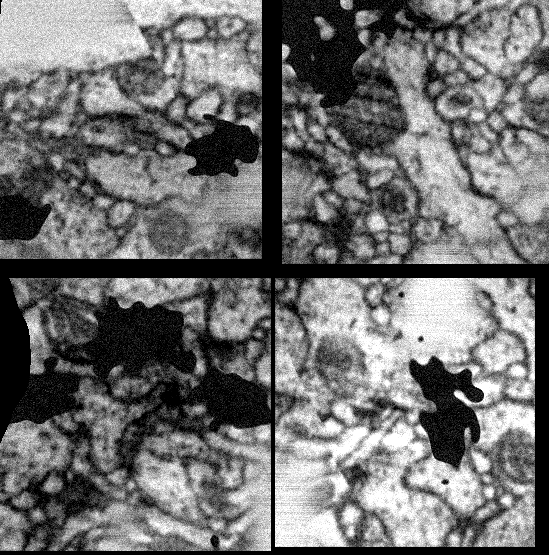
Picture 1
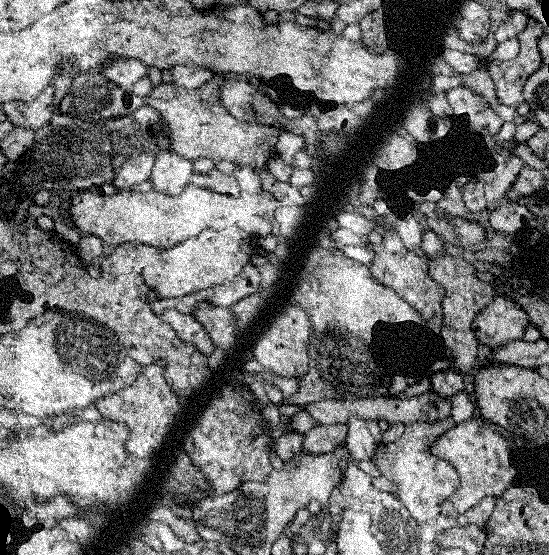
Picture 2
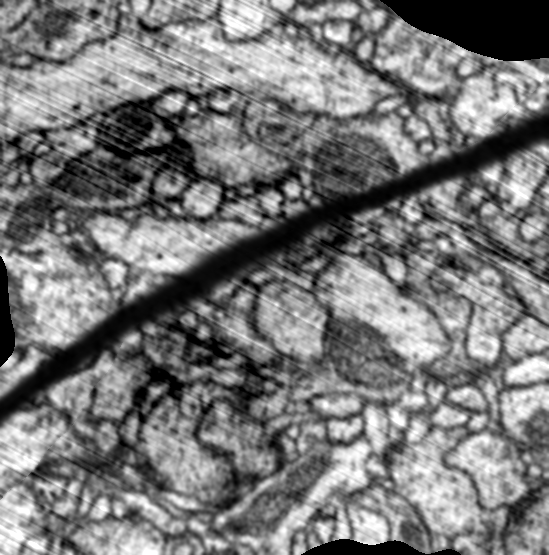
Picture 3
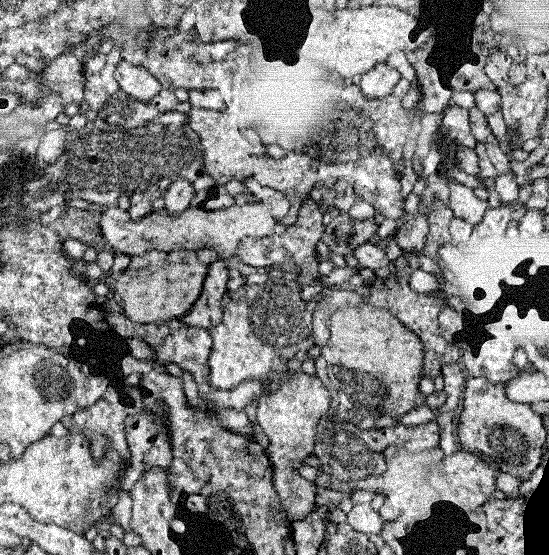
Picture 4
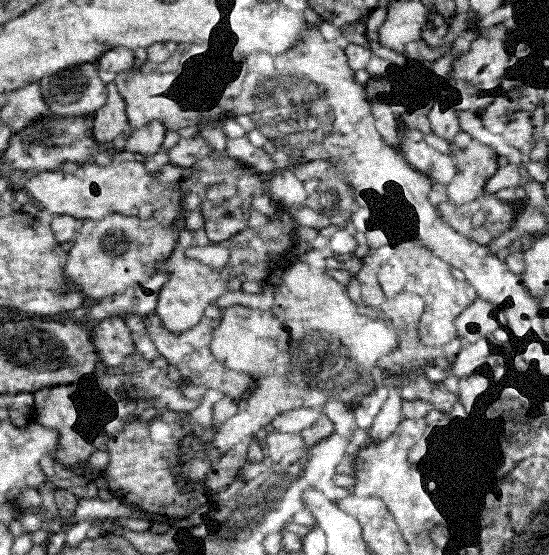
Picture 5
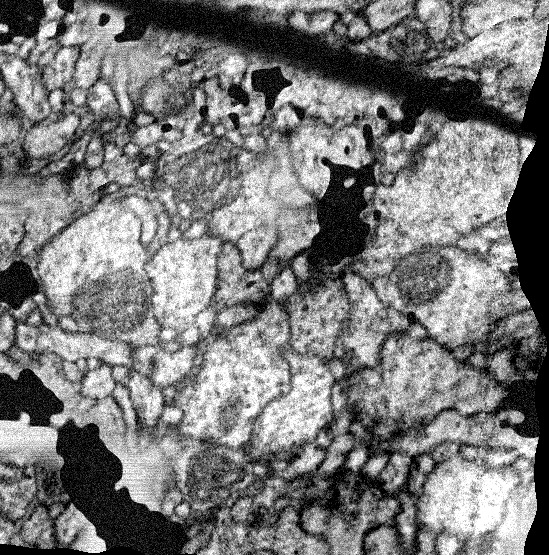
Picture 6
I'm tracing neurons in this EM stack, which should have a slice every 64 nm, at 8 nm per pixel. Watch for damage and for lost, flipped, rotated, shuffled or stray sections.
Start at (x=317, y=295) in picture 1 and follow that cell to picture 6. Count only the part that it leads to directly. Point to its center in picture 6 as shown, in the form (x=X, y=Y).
(x=93, y=270)

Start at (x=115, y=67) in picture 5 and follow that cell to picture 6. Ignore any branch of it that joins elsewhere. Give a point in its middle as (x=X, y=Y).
(x=385, y=12)

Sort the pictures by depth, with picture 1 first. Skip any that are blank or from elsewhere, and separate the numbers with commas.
1, 5, 3, 2, 6, 4

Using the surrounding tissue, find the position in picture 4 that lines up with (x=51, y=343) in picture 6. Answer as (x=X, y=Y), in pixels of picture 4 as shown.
(x=396, y=439)

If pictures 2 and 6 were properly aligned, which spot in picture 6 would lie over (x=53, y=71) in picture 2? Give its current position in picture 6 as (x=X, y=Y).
(x=449, y=16)

